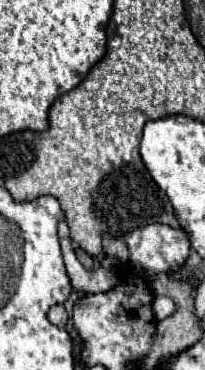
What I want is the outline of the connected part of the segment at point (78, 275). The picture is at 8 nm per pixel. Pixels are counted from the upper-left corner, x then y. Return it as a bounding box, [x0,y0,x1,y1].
[58,221,118,318]

